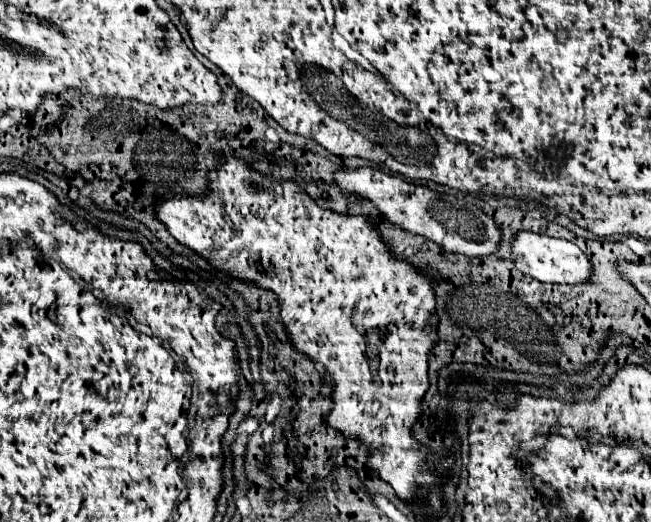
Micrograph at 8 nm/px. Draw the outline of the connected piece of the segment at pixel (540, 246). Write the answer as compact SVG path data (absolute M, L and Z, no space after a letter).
M529 231L517 233L517 237L513 241L511 259L513 259L517 271L521 271L523 275L529 275L541 283L569 283L569 285L587 283L591 279L591 271L593 271L587 255L575 243L571 243L567 239L555 239L555 237L547 237L547 235L529 233Z

